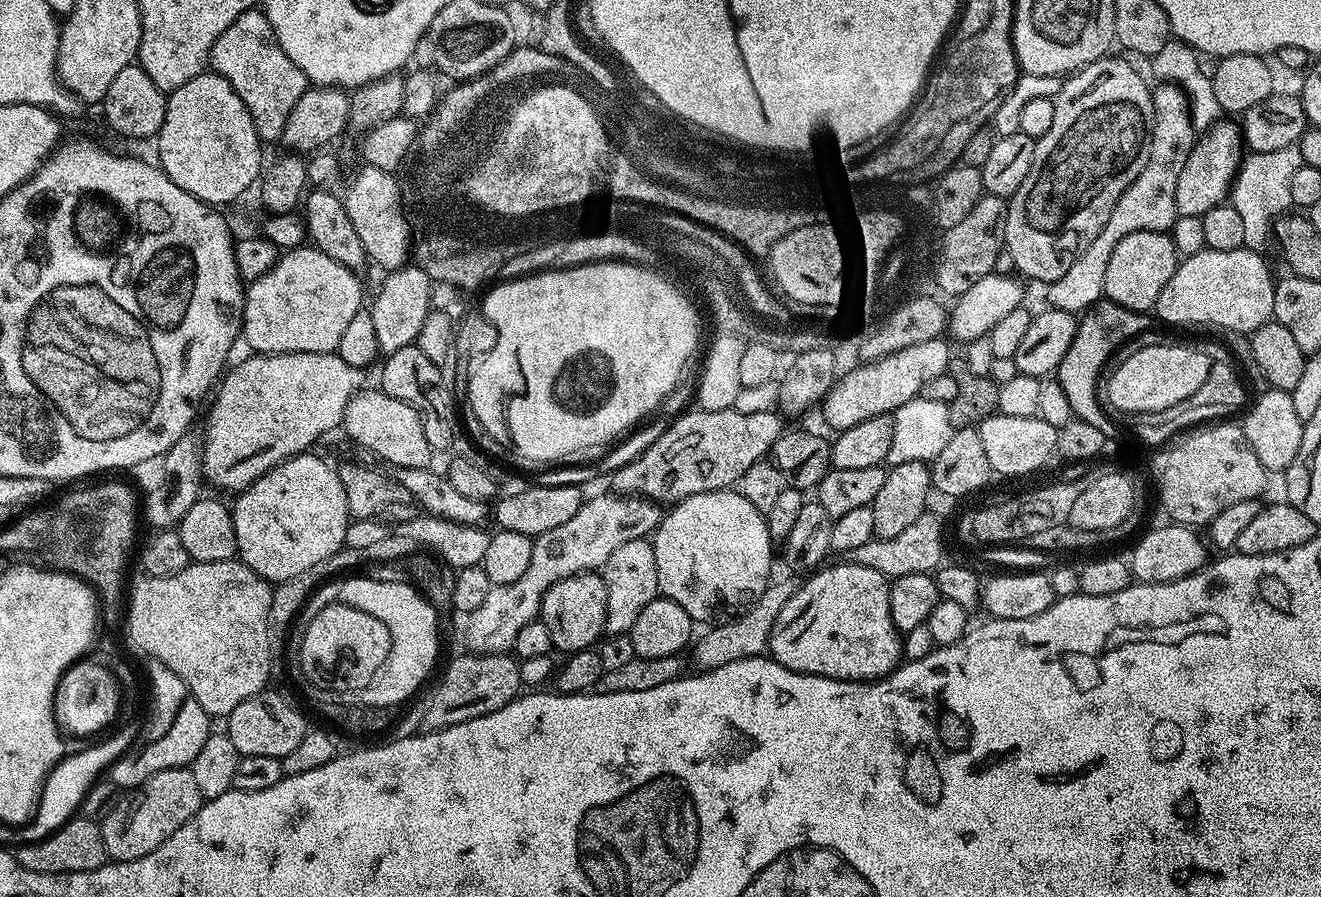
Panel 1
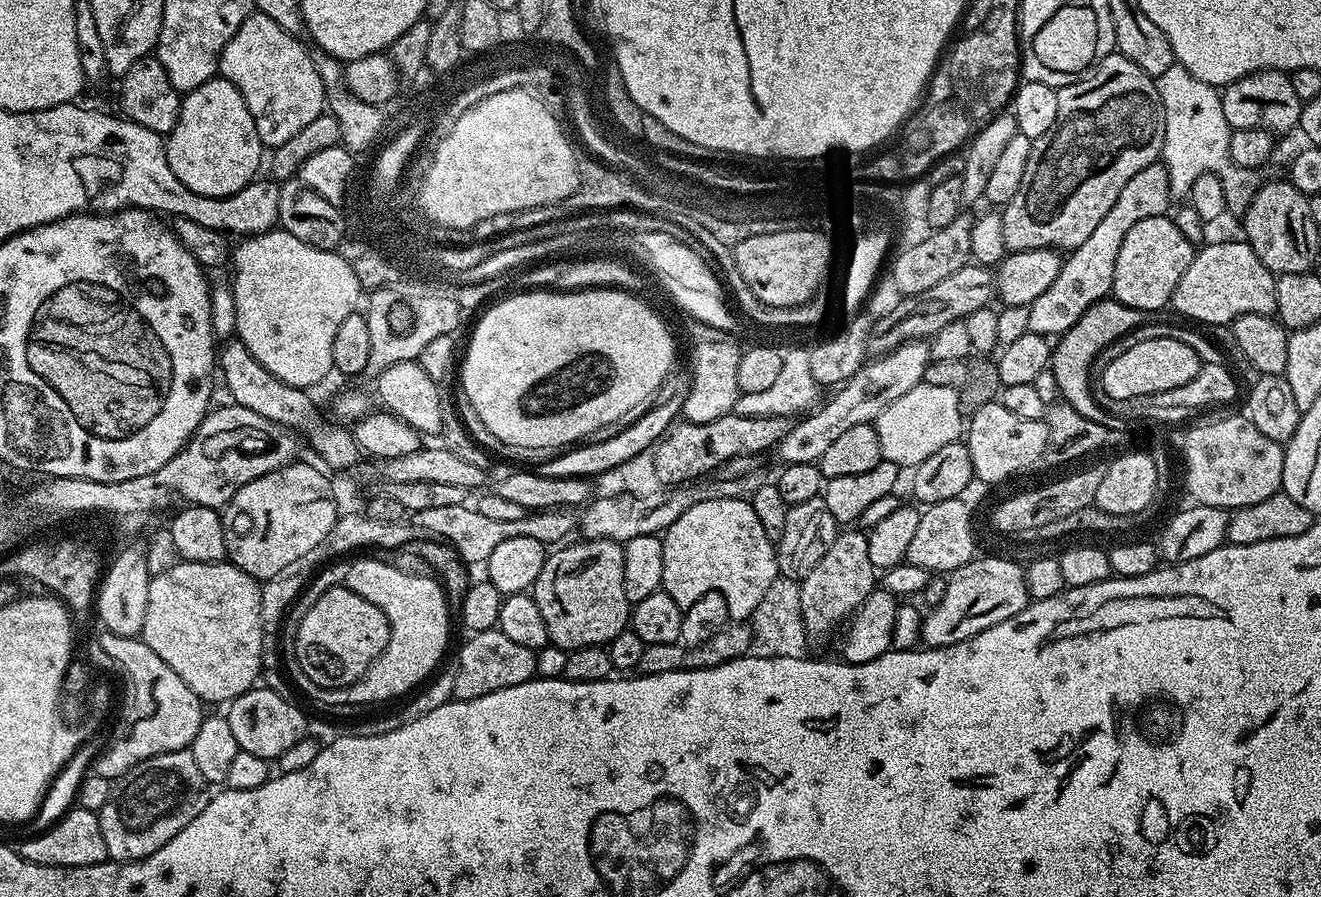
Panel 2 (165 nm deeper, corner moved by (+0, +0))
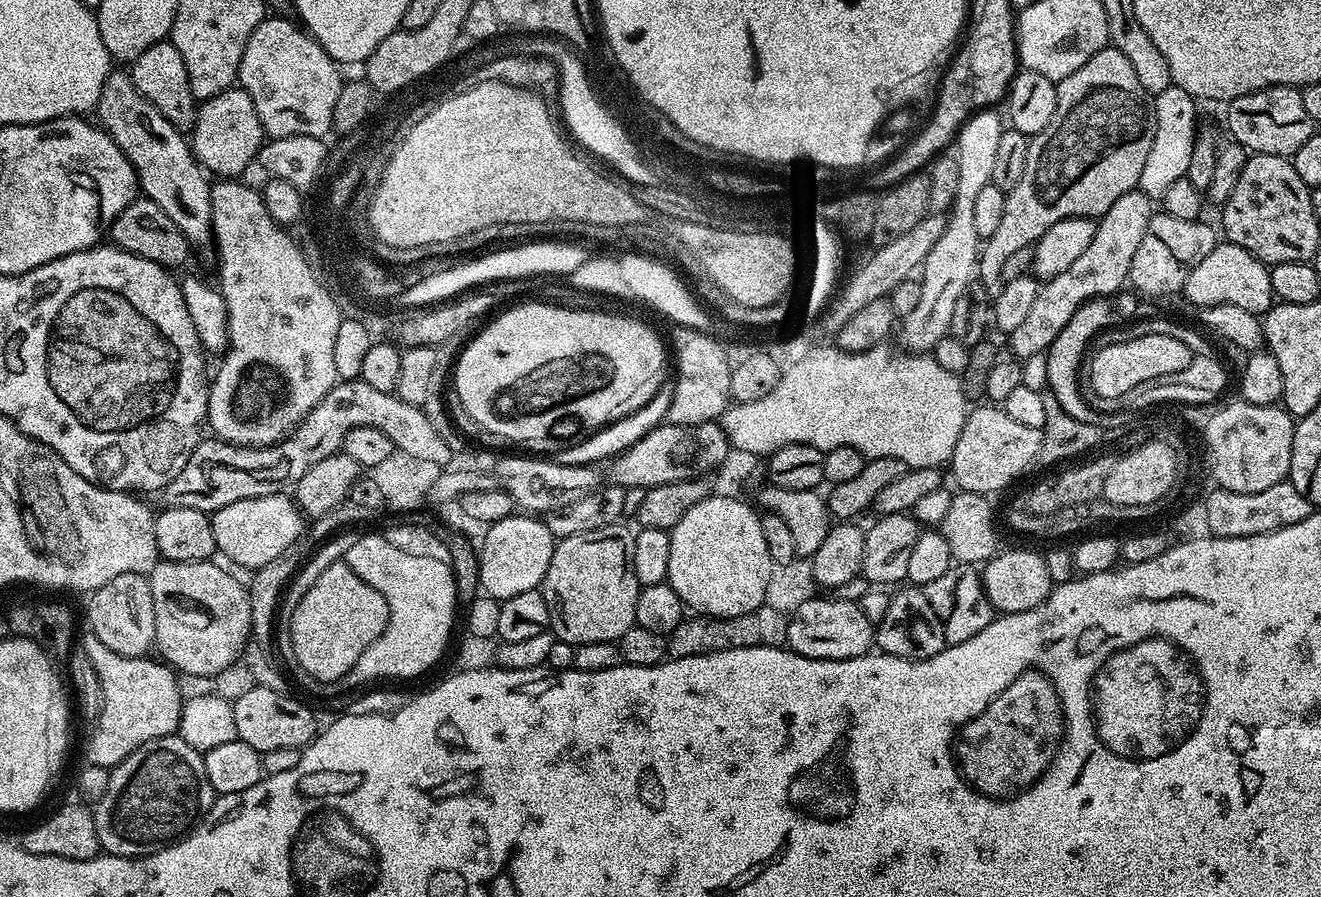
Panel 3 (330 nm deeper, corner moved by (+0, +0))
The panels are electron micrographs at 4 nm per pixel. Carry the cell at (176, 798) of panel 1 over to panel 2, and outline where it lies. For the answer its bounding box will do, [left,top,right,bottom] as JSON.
[98,750,210,862]

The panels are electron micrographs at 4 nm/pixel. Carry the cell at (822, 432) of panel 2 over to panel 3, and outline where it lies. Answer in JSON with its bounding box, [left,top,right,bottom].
[898,110,1005,353]

